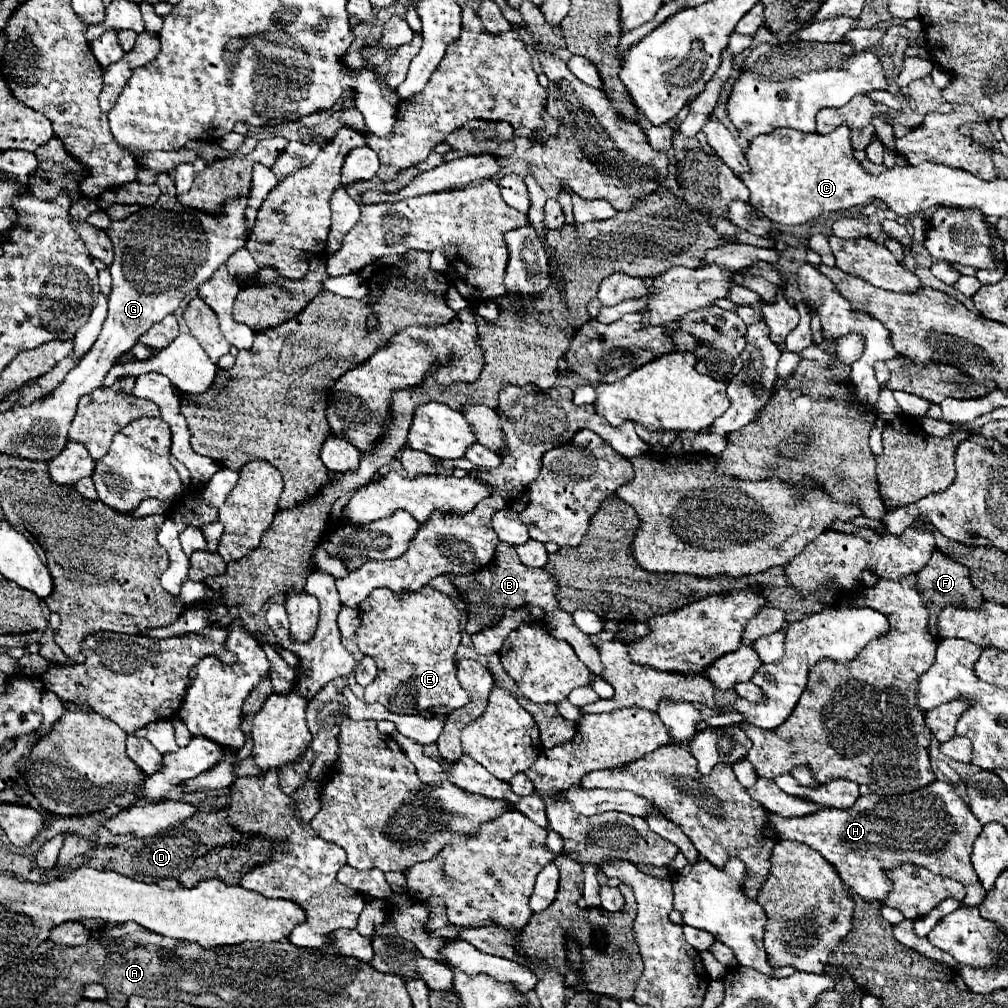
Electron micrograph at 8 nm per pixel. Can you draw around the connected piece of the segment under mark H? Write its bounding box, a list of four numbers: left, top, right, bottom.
[767,782,985,908]

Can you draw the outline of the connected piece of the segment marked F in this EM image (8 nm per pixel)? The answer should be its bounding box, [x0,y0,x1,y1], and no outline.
[917,552,983,642]

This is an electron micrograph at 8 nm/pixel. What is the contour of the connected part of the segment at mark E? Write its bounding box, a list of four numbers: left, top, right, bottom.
[355,586,469,714]

